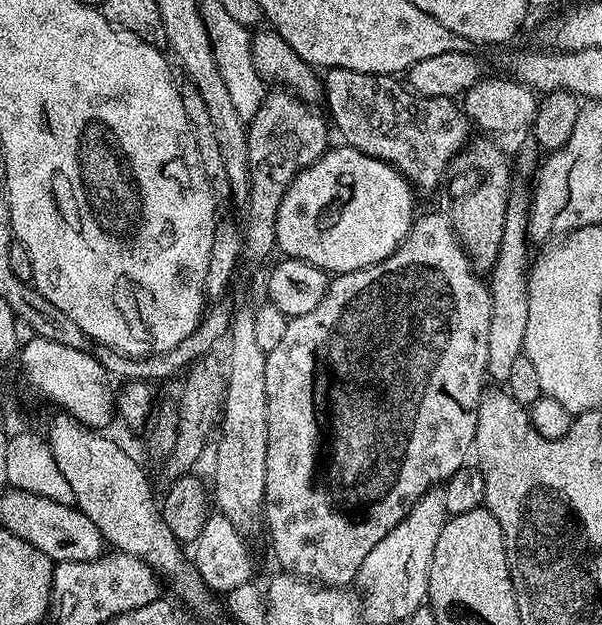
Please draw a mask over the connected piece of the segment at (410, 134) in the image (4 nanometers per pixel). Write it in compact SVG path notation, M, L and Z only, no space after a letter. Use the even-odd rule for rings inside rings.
M329 68L324 75L324 103L325 99L330 110L329 118L332 123L334 118L333 126L336 131L338 126L345 146L392 165L419 192L437 192L452 157L466 146L472 135L472 124L454 99L415 95L401 78L392 75L369 75L352 69Z

